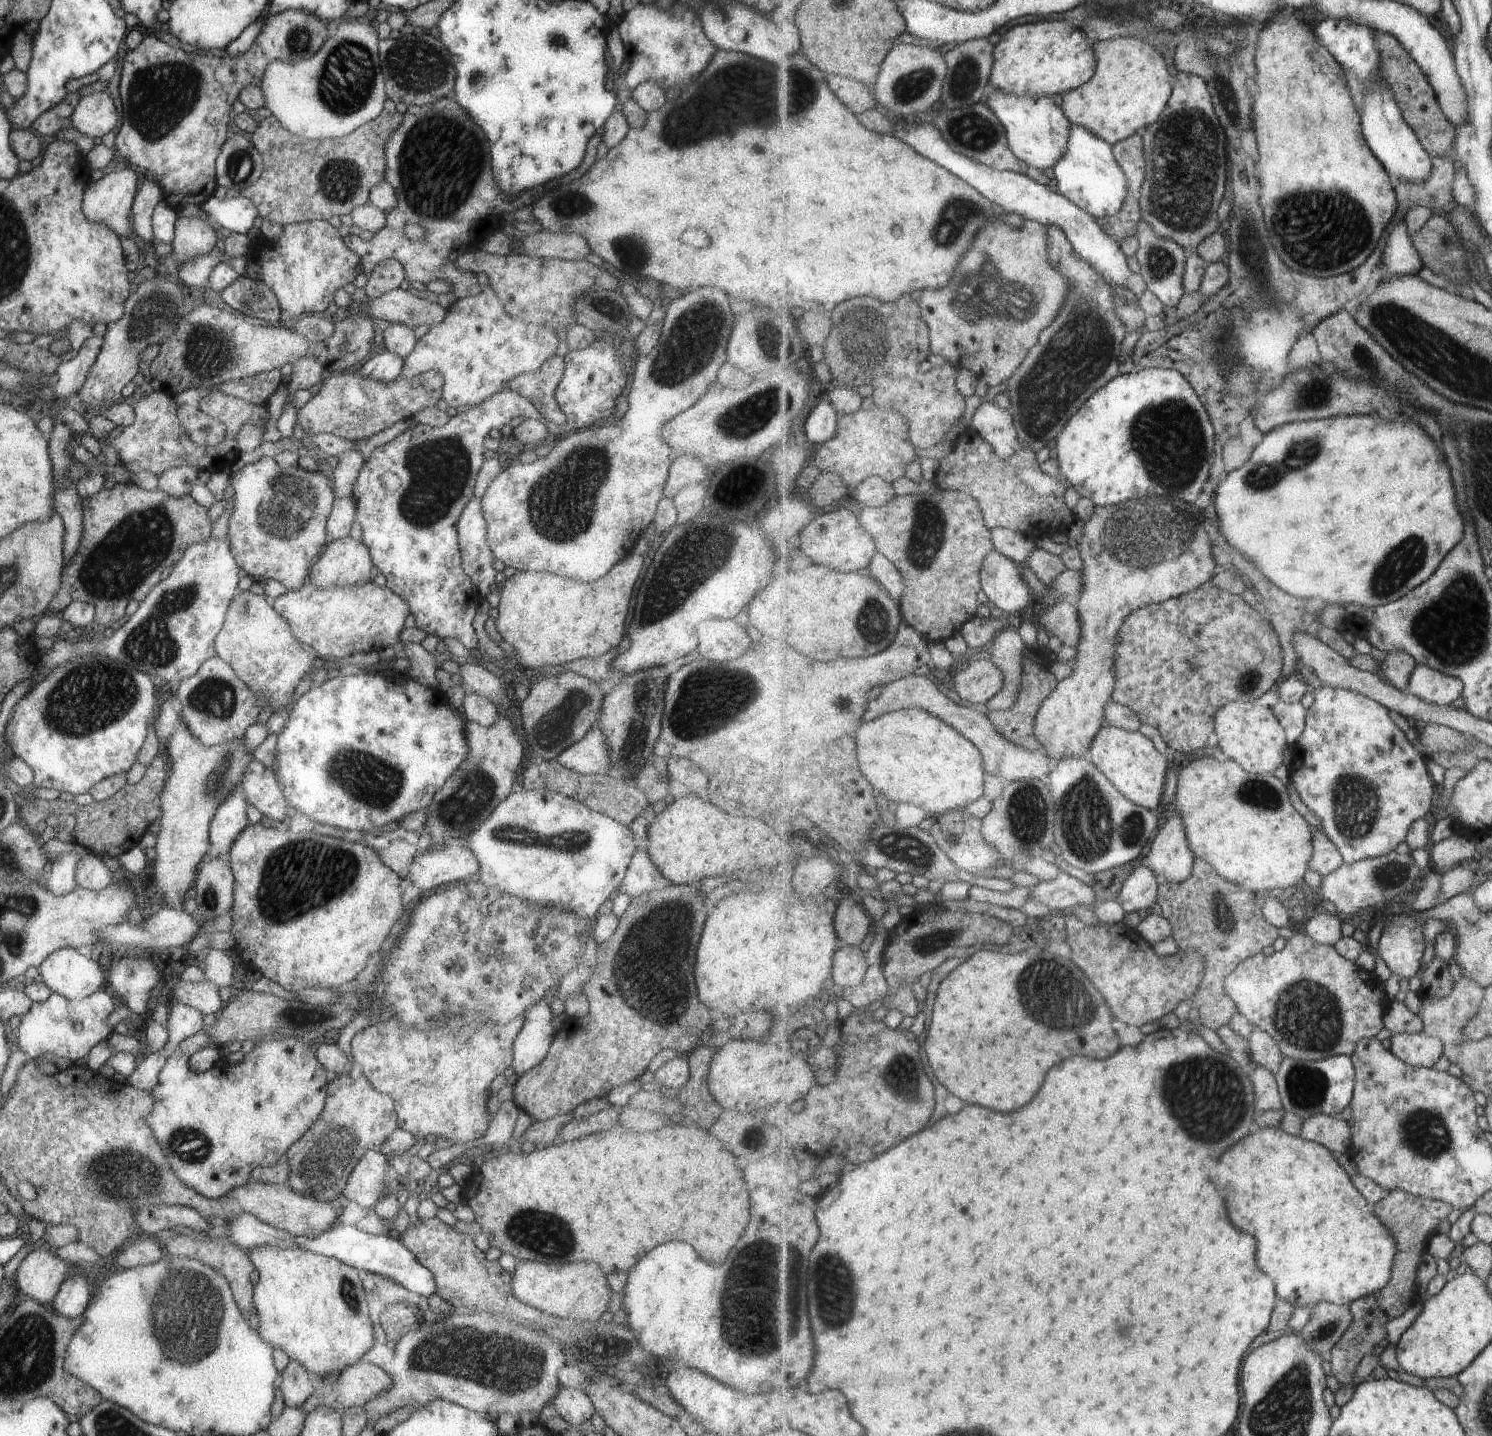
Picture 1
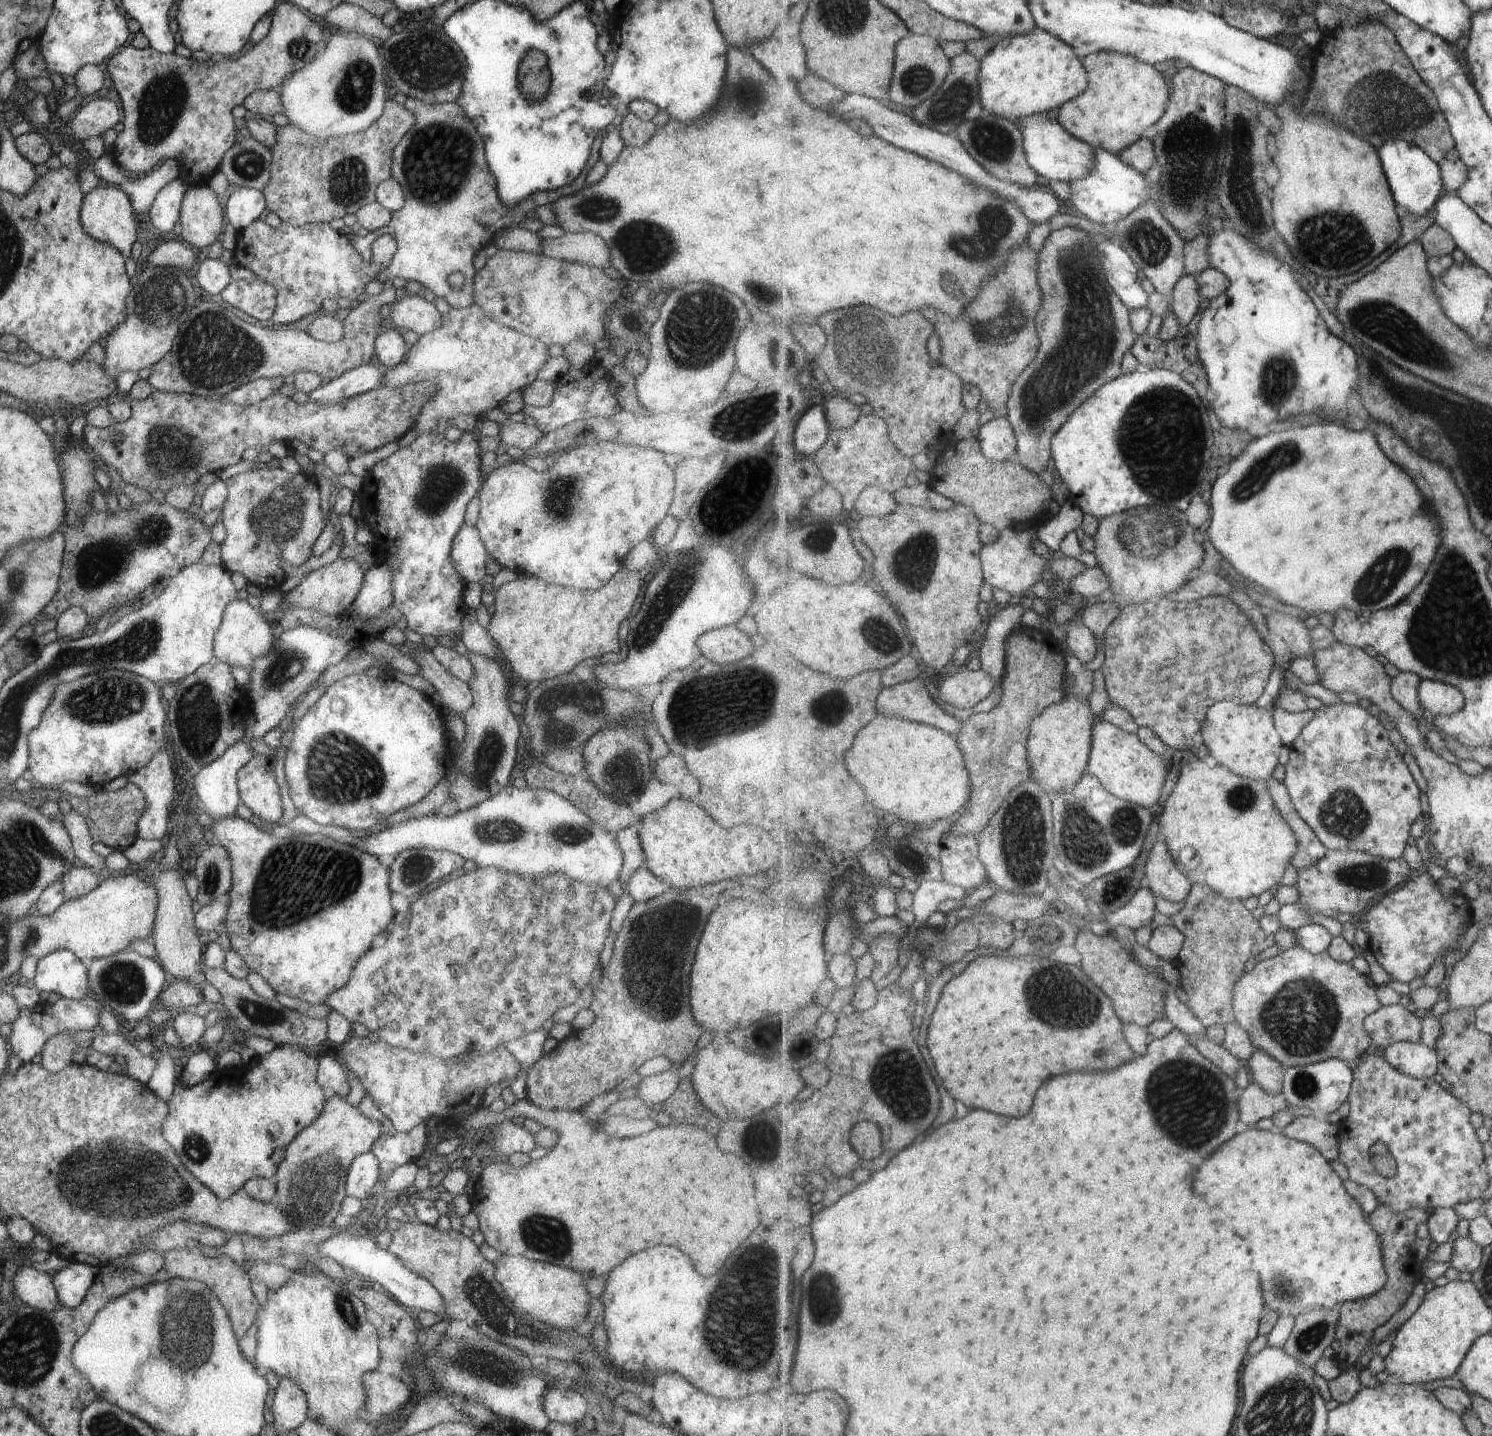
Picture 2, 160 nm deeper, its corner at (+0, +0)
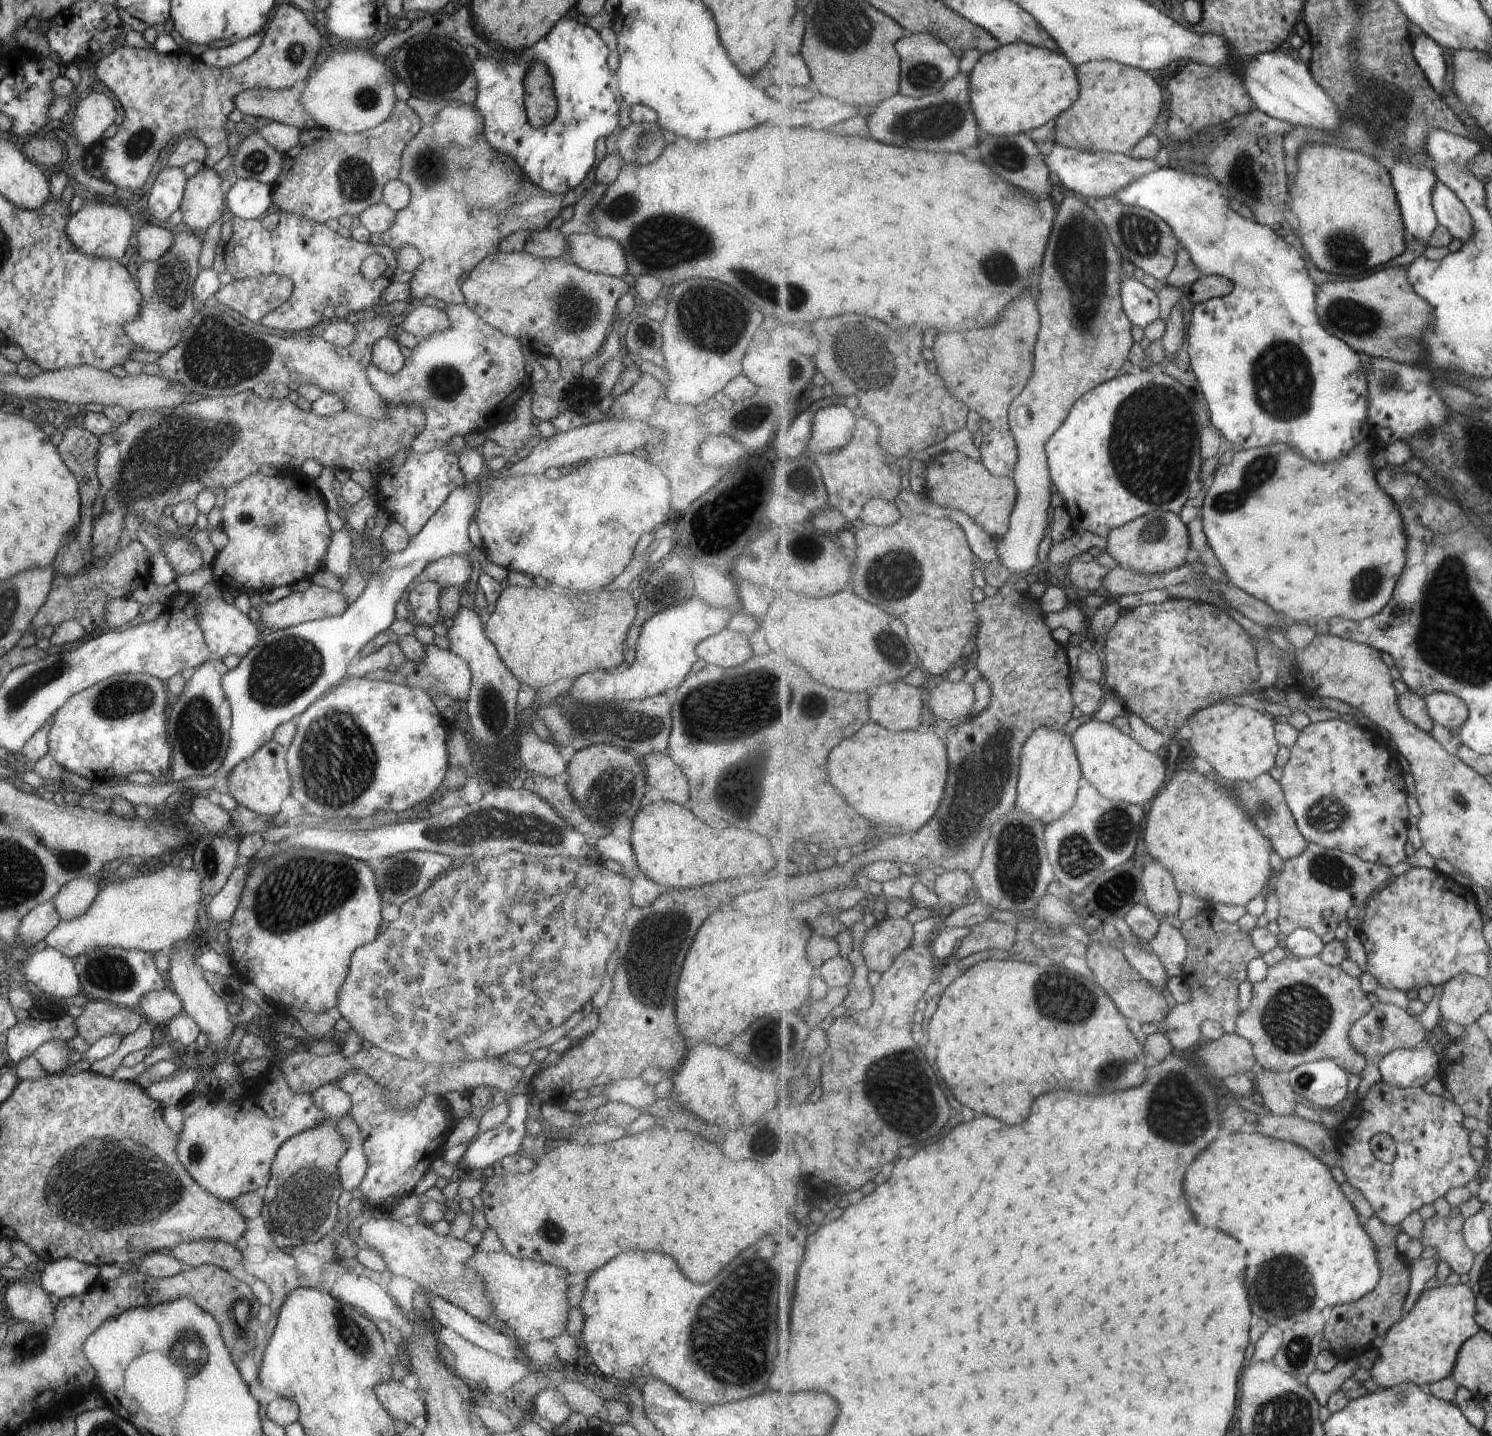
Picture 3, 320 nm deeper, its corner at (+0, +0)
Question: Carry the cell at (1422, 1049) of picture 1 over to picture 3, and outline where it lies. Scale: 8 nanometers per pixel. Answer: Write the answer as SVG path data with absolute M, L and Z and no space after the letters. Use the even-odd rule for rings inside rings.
M1429 1041L1417 1049L1399 1049L1385 1055L1378 1064L1381 1080L1404 1089L1423 1088L1441 1072L1437 1051Z

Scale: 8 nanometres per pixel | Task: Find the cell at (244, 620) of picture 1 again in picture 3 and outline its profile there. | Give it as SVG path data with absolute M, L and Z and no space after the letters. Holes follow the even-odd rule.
M213 588L197 594L196 604L200 607L196 614L198 627L203 633L212 658L223 659L229 654L243 656L258 640L257 628L246 614L242 614L234 605L226 604L221 595Z

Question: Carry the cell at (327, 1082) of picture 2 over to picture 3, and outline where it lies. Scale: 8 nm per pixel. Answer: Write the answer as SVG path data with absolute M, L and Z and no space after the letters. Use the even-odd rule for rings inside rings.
M336 1082L321 1085L319 1088L312 1090L310 1097L313 1104L320 1111L323 1111L331 1121L338 1121L350 1110L349 1095L343 1092Z

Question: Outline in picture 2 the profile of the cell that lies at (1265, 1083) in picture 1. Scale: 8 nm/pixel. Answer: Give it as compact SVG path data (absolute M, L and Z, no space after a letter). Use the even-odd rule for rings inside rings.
M1257 1082L1248 1085L1241 1095L1241 1122L1247 1129L1254 1128L1263 1118L1271 1118L1277 1112L1290 1110L1291 1104L1283 1093L1269 1094Z

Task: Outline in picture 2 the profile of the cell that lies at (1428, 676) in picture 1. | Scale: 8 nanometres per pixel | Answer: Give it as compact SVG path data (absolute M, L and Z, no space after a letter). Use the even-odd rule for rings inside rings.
M1423 679L1419 685L1419 698L1429 717L1455 714L1465 706L1461 691L1441 681Z

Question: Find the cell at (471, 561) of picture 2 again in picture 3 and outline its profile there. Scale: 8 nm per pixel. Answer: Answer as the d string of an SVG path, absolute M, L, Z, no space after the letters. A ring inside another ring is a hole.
M445 555L425 565L421 577L436 582L440 587L456 586L460 589L469 580L470 562L464 555Z

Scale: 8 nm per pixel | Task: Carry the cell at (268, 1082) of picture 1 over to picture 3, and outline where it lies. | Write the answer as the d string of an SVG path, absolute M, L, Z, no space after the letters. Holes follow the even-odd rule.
M273 1062L258 1076L252 1078L242 1093L233 1100L225 1102L224 1094L216 1086L193 1100L186 1100L179 1106L182 1114L182 1129L177 1135L175 1145L177 1160L185 1167L189 1176L197 1183L199 1188L212 1194L220 1201L229 1202L239 1195L262 1190L269 1180L270 1162L274 1154L285 1140L297 1133L308 1131L320 1125L326 1114L320 1111L311 1100L309 1093L294 1093L285 1082L283 1073Z

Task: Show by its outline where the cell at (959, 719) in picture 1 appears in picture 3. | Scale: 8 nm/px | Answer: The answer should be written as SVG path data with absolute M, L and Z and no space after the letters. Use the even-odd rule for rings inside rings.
M903 681L881 685L870 698L872 720L893 731L921 730L923 691Z

